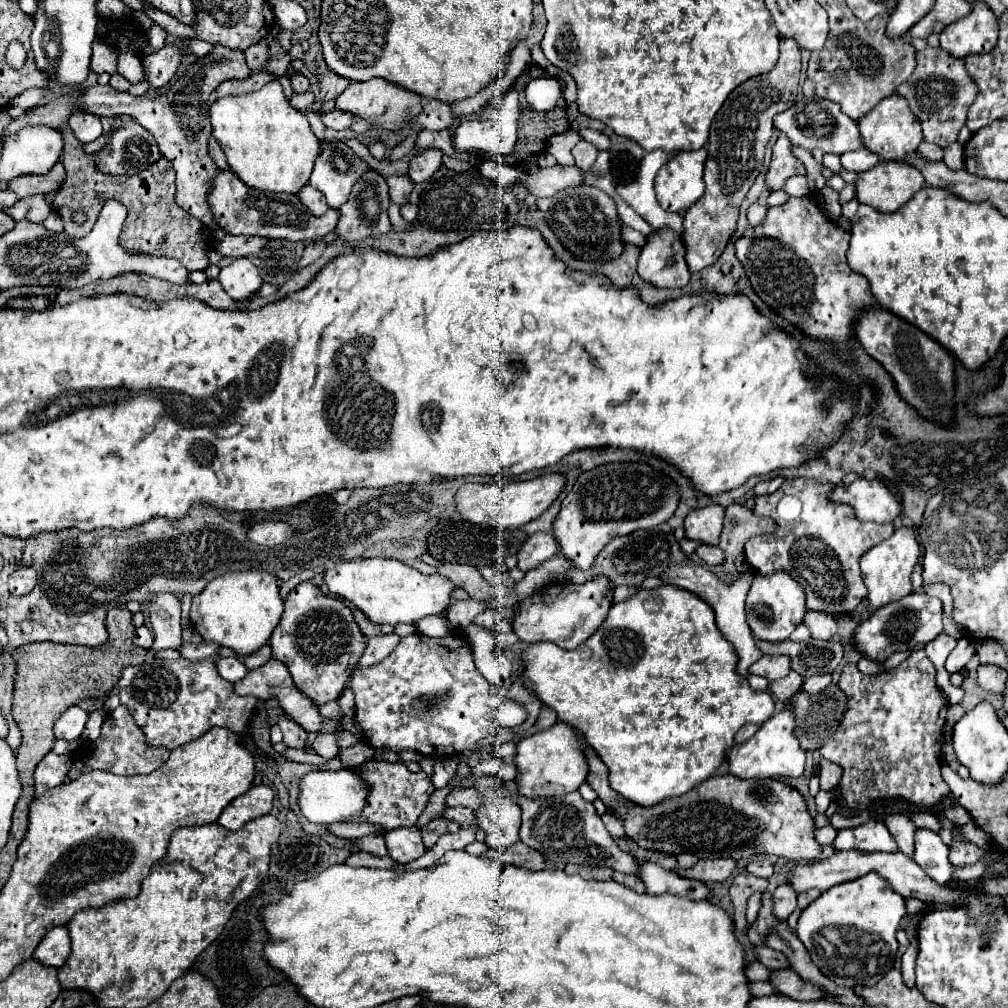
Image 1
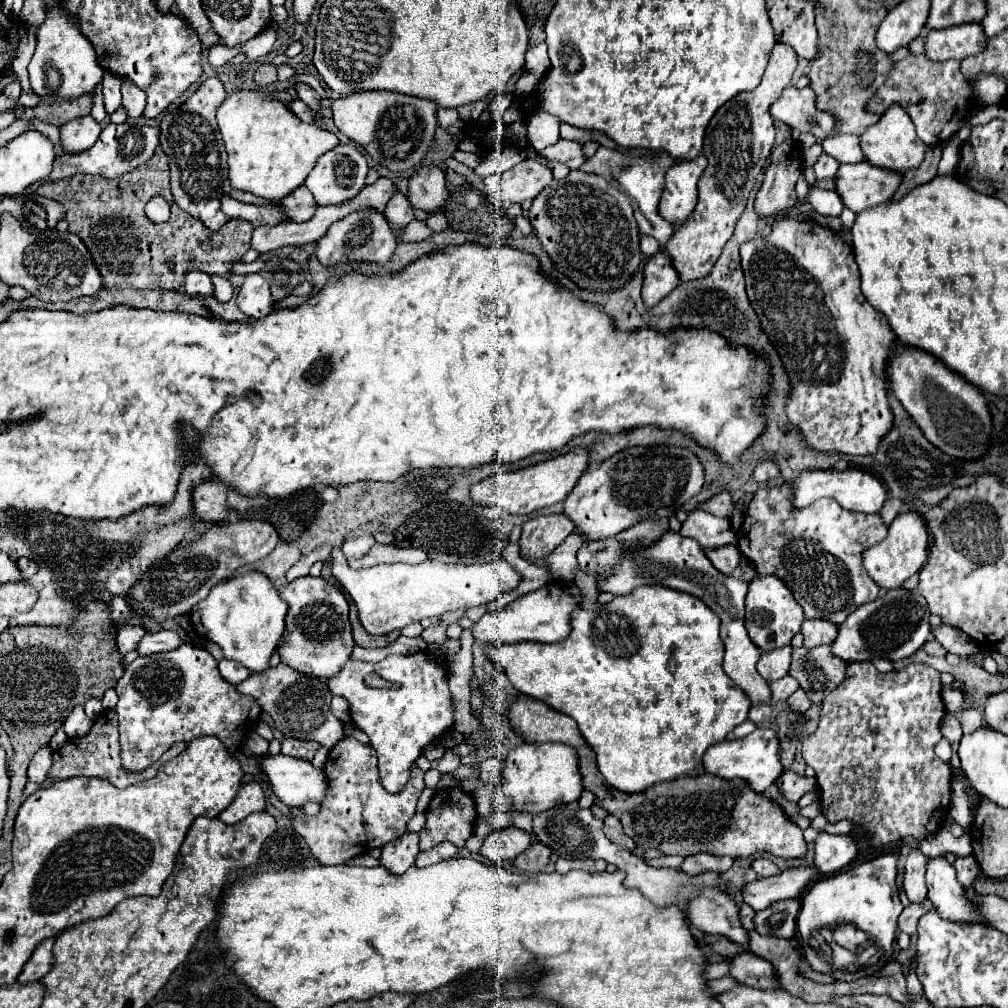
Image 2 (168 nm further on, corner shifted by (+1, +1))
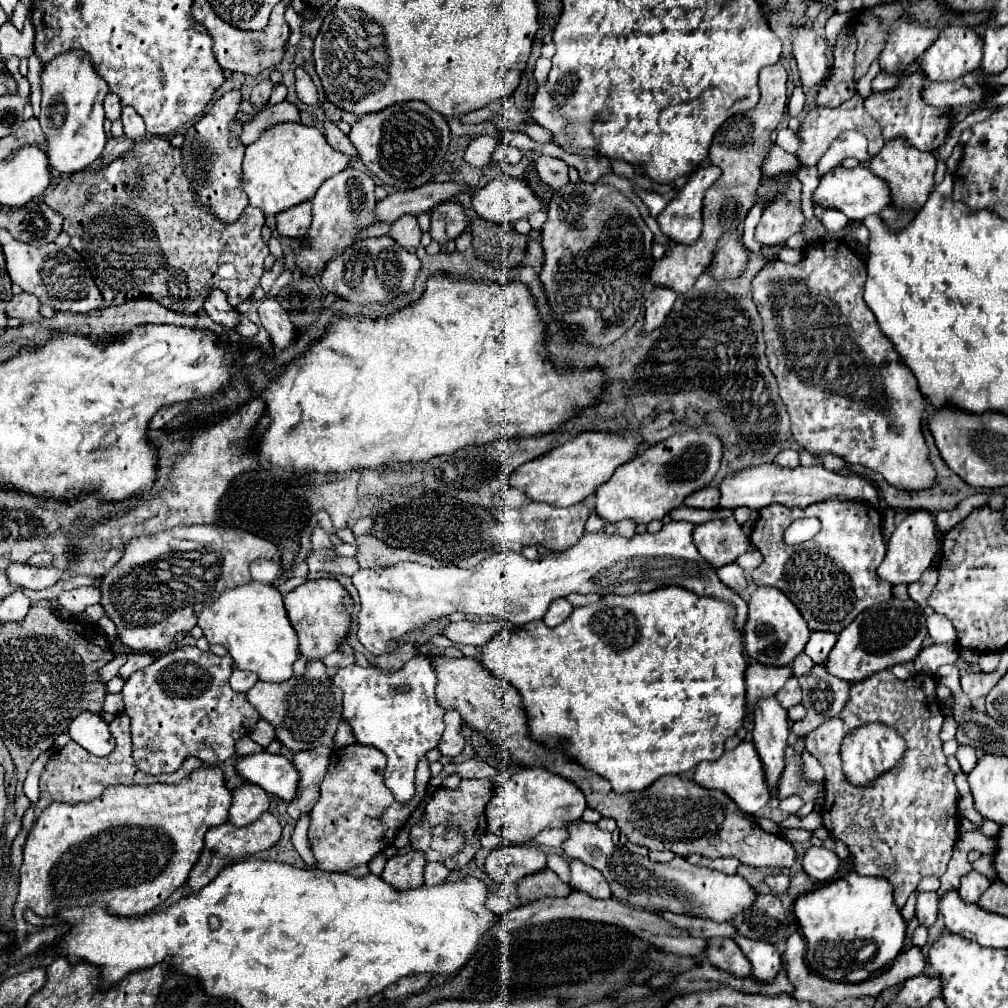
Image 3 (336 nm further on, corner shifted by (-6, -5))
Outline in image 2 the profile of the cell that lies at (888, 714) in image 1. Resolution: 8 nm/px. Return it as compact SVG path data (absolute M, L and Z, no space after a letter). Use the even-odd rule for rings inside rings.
M871 661L849 663L845 681L823 701L819 727L803 741L801 749L805 763L817 773L821 813L827 821L849 819L861 825L871 835L871 845L877 851L905 837L923 841L935 833L949 813L951 797L949 765L933 751L933 745L941 739L943 715L939 671L923 663L911 663L899 671L879 673Z

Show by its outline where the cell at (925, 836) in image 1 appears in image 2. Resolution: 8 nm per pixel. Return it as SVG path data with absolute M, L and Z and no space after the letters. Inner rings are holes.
M943 857L929 859L927 887L929 901L943 919L961 925L987 925L983 911L967 897L967 889L957 881L953 865Z

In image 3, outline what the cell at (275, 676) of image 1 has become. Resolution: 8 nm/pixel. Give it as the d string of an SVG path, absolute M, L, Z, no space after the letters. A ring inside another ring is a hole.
M308 661L304 675L294 675L282 683L258 681L246 697L258 709L262 719L274 727L276 739L284 747L292 751L314 747L334 749L334 733L342 719L342 691L326 675L322 661Z

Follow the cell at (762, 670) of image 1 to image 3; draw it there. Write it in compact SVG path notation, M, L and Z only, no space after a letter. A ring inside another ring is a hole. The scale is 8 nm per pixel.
M750 663L746 669L746 699L748 699L748 711L752 711L752 701L758 697L774 695L782 689L782 685L792 677L792 667L770 667L762 663Z

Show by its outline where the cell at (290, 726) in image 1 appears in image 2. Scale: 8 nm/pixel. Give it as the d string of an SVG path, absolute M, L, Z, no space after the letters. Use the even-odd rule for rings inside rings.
M283 739L283 749L281 749L281 753L283 753L283 755L297 757L297 759L311 761L317 749L319 749L317 743L305 743L305 741L299 741L299 739Z

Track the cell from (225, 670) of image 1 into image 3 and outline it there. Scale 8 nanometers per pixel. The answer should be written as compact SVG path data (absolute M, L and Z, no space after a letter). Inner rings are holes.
M234 669L232 671L232 677L230 677L230 687L234 691L240 691L240 693L246 693L250 687L254 687L258 681L258 677L250 671L240 671L240 669Z

